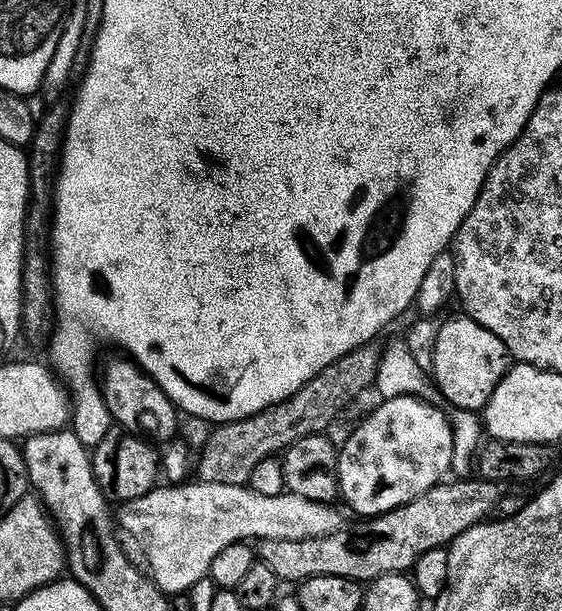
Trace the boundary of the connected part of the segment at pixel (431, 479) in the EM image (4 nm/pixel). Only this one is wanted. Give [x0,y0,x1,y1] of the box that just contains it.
[335,395,453,517]

